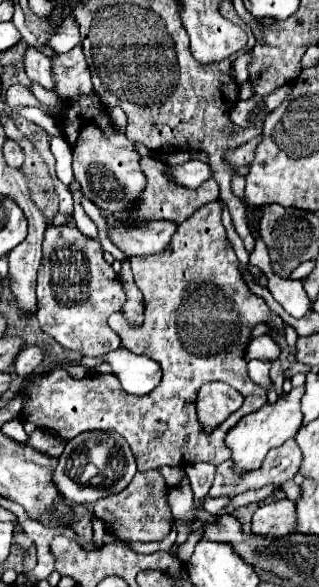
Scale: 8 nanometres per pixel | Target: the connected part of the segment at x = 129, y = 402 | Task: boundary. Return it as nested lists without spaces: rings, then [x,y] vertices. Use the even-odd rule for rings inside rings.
[[[221,200],[201,206],[189,220],[179,224],[171,240],[171,246],[163,254],[131,258],[135,284],[143,292],[143,300],[145,300],[143,324],[141,326],[131,324],[123,312],[115,312],[113,316],[109,316],[109,326],[113,328],[113,332],[117,332],[125,348],[137,354],[147,354],[149,358],[161,364],[163,380],[159,382],[159,386],[145,396],[131,396],[121,390],[119,381],[111,373],[89,374],[81,380],[75,380],[67,374],[67,370],[51,370],[45,376],[41,374],[35,376],[25,388],[23,418],[35,424],[37,428],[49,428],[57,432],[65,440],[71,440],[85,431],[113,430],[127,440],[141,470],[153,470],[165,464],[185,468],[187,464],[195,464],[195,462],[209,462],[209,464],[219,466],[221,462],[229,460],[231,452],[229,448],[225,448],[225,436],[229,428],[233,428],[233,424],[237,424],[245,414],[255,412],[267,402],[265,388],[257,386],[247,374],[245,352],[251,342],[251,332],[255,330],[255,326],[265,322],[269,328],[267,336],[273,338],[273,336],[285,336],[285,326],[287,326],[281,320],[281,316],[267,306],[263,298],[255,296],[249,290],[237,266],[239,266],[239,260],[221,224]],[[201,284],[215,284],[219,286],[219,290],[201,290],[199,288]],[[211,380],[221,380],[225,384],[231,384],[235,390],[243,394],[245,402],[237,412],[233,412],[233,416],[229,416],[221,426],[217,426],[209,436],[205,436],[201,430],[201,424],[197,422],[195,398],[197,398],[197,390],[201,388],[201,384],[211,382]]]

